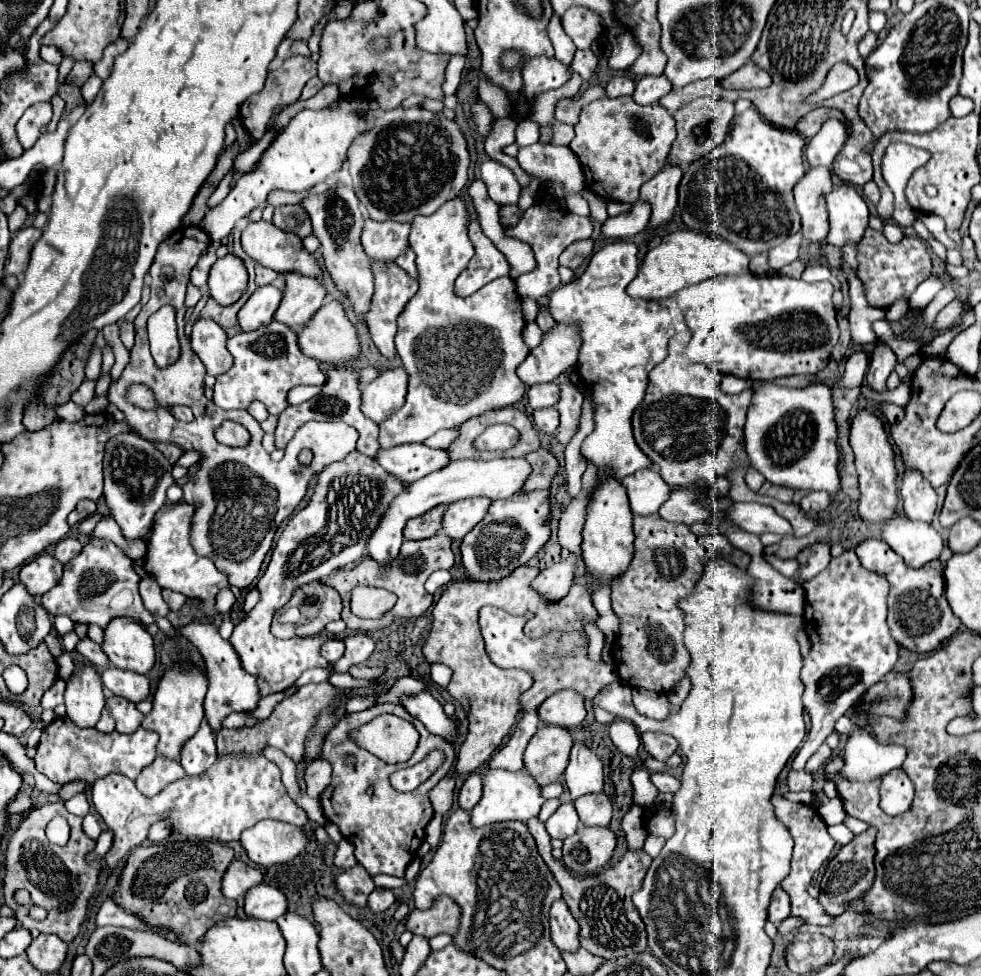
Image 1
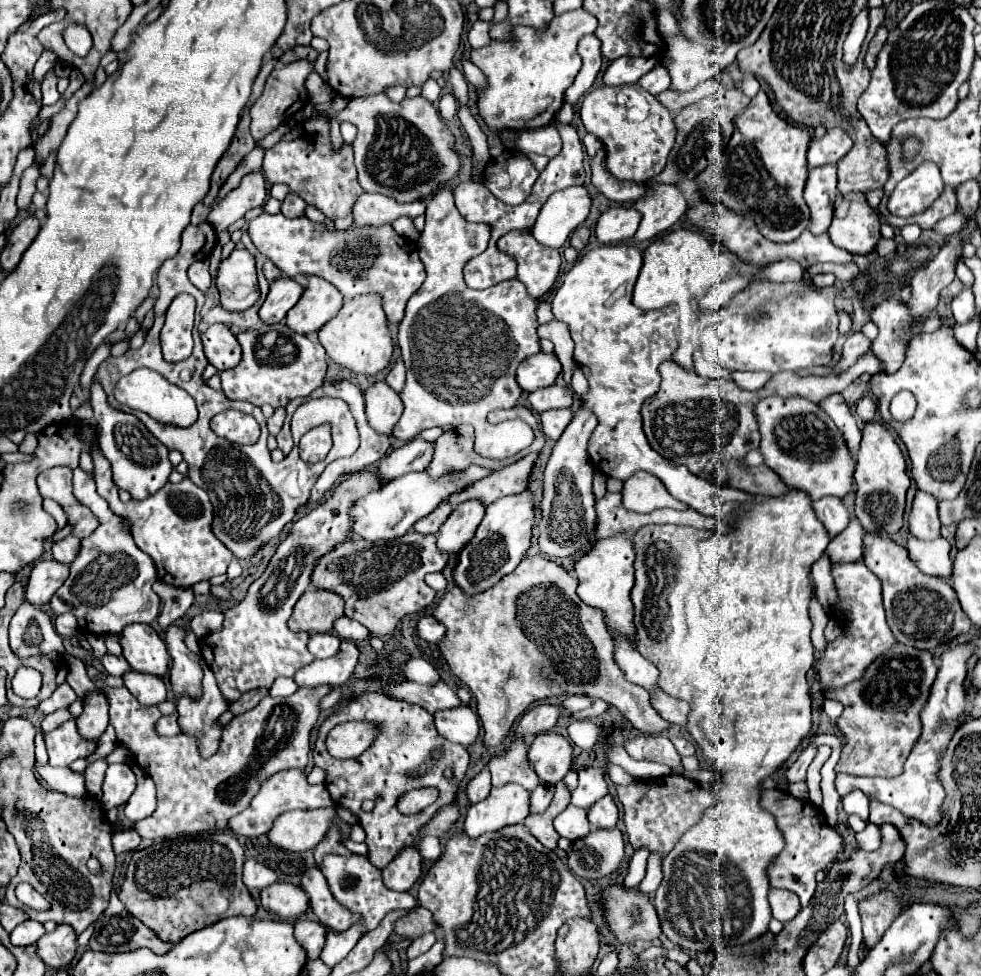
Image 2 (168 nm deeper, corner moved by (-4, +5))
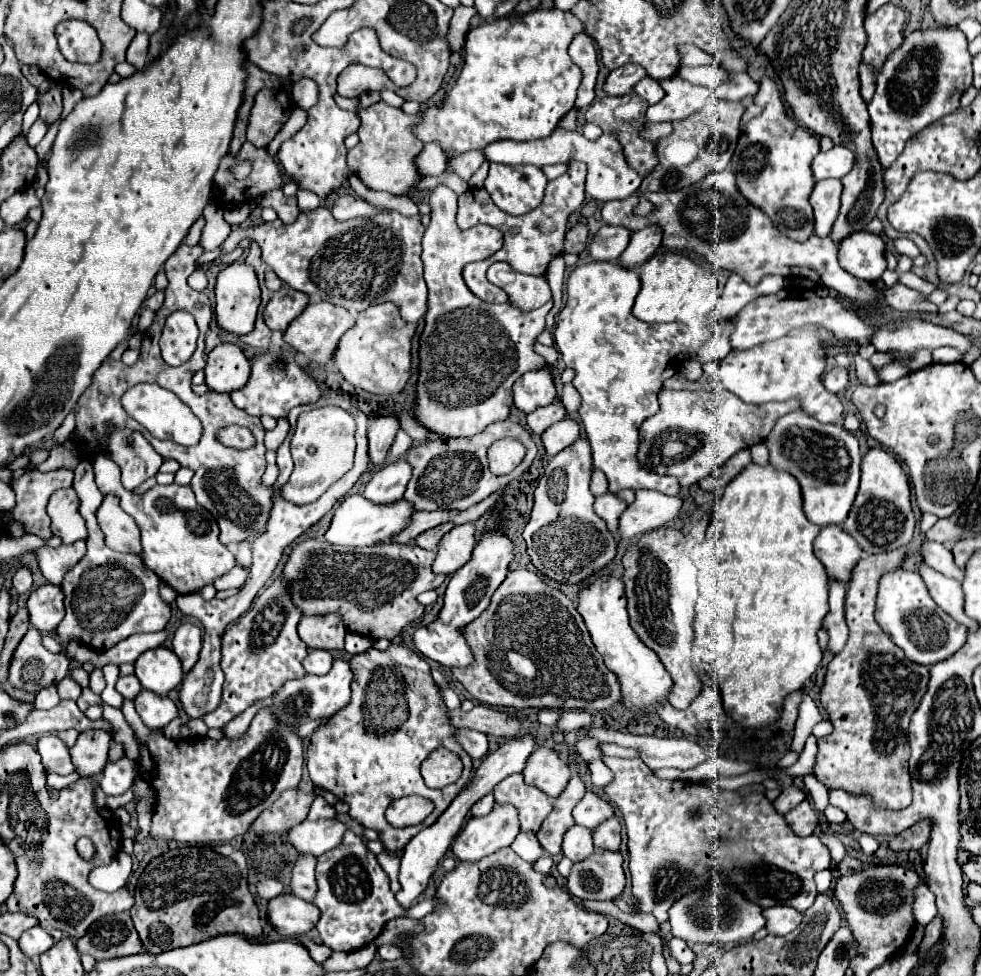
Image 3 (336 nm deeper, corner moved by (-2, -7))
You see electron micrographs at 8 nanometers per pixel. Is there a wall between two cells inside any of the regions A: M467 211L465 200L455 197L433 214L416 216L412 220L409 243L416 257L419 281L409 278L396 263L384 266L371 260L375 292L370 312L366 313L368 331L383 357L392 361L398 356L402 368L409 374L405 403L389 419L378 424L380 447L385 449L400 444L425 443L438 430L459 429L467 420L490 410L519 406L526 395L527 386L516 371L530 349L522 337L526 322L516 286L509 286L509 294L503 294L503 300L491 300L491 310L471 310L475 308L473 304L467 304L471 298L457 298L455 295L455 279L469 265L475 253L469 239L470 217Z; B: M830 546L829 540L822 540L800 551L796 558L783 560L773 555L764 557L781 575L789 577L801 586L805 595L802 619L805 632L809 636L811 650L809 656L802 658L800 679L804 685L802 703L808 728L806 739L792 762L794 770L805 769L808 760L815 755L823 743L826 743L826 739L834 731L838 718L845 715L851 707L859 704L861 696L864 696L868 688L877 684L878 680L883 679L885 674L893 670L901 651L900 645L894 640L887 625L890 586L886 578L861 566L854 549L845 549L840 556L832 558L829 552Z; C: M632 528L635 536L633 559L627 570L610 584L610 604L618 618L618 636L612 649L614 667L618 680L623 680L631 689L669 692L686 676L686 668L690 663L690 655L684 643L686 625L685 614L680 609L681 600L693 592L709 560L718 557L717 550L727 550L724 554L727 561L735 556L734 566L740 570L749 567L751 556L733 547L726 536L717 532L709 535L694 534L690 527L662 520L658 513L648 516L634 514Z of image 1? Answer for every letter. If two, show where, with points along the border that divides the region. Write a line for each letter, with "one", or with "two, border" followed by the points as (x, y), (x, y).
A: two, border (418, 281), (417, 291), (397, 318), (397, 331), (393, 341), (396, 355)
B: two, border (796, 558), (799, 565), (797, 574), (800, 577), (813, 576), (832, 558)
C: one

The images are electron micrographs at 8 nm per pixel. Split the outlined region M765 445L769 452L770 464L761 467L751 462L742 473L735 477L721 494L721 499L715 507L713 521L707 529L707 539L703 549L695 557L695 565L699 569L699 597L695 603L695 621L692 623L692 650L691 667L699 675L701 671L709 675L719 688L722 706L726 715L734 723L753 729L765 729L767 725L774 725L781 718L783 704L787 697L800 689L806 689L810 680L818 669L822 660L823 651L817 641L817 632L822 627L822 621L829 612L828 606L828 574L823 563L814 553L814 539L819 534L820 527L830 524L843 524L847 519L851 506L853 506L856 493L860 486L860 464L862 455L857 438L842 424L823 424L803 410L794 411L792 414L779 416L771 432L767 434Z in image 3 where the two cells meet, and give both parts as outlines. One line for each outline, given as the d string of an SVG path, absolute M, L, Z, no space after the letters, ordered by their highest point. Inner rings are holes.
M803 410L779 416L771 432L767 434L765 445L769 461L774 469L787 472L798 480L803 498L803 511L811 523L820 527L830 524L843 524L853 506L860 486L860 464L862 455L857 438L842 424L823 424Z
M751 462L742 473L735 477L721 494L721 499L715 507L713 521L707 529L707 539L703 543L703 549L695 557L695 565L699 569L699 597L695 603L695 621L692 623L692 650L691 667L699 675L701 671L709 675L715 685L719 688L722 706L726 715L734 723L753 729L765 729L767 725L774 725L781 718L783 704L786 704L787 697L800 689L806 689L810 680L818 669L822 660L823 651L817 641L817 632L822 627L822 621L829 612L828 606L828 574L823 563L814 553L814 539L819 534L820 528L811 523L803 511L803 498L798 480L787 472L773 468L771 464L761 467Z

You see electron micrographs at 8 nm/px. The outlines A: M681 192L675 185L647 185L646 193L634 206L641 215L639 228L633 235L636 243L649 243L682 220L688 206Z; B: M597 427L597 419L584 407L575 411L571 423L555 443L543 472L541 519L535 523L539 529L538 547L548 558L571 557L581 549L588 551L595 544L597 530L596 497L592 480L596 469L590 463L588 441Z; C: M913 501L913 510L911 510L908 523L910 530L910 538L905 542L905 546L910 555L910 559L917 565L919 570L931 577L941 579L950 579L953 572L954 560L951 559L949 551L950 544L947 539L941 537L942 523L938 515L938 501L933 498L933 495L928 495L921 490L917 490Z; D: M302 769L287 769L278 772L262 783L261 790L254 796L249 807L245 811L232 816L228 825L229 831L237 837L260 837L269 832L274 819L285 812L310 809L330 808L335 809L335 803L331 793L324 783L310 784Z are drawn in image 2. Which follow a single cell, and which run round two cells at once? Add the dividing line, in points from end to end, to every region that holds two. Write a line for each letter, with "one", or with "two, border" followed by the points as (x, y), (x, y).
A: one
B: one
C: two, border (911, 536), (923, 540), (934, 539), (940, 536)
D: one

